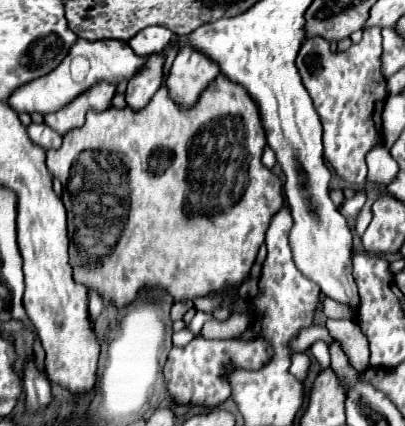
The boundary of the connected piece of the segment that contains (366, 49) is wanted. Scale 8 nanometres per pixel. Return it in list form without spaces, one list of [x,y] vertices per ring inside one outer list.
[[[381,28],[363,30],[363,40],[347,50],[331,50],[325,38],[307,38],[297,56],[297,68],[323,126],[323,154],[345,182],[365,184],[365,156],[373,146],[385,142],[383,108],[389,96],[387,80],[381,70]]]

